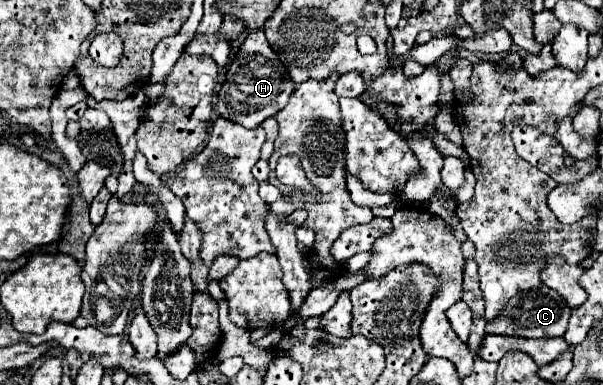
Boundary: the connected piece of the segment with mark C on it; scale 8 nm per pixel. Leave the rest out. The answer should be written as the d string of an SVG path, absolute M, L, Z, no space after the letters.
M541 285L537 289L531 291L519 291L519 295L511 297L507 301L507 307L503 311L503 315L499 315L499 319L491 325L487 325L487 333L495 333L495 335L515 335L515 337L531 337L531 339L539 339L539 337L563 337L569 317L571 317L573 309L567 305L565 299L561 299L557 295L557 291L549 289L547 285Z

